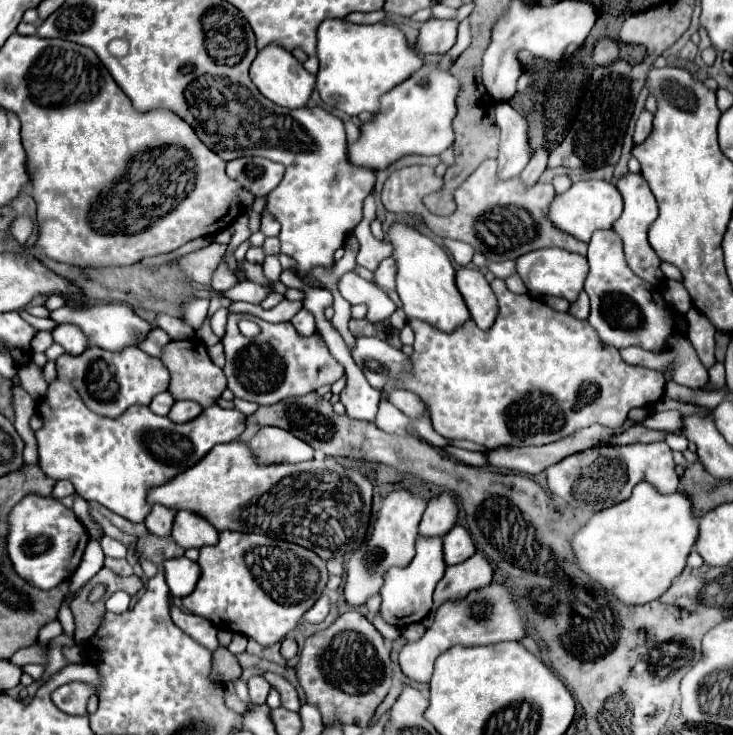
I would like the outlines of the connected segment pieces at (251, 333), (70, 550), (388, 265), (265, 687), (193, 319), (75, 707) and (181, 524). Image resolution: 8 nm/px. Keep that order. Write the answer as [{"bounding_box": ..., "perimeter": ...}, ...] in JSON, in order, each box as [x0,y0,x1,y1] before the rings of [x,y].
[{"bounding_box":[238,319,260,338],"perimeter":[[[242,319],[238,323],[240,332],[248,338],[254,338],[260,333],[260,327],[255,323],[247,319]]]},{"bounding_box":[6,496,90,590],"perimeter":[[[24,496],[24,500],[20,500],[8,516],[6,552],[10,562],[22,580],[40,590],[50,590],[76,572],[88,540],[90,534],[74,512],[52,496]]]},{"bounding_box":[374,258,396,290],"perimeter":[[[386,258],[380,262],[380,266],[374,272],[374,282],[384,288],[384,290],[394,290],[394,276],[396,276],[396,266],[392,258]]]},{"bounding_box":[248,676,270,704],"perimeter":[[[252,676],[248,680],[248,690],[250,690],[250,698],[254,704],[264,704],[270,692],[270,684],[264,680],[264,676]]]},{"bounding_box":[182,298,208,328],"perimeter":[[[196,298],[190,304],[184,304],[182,310],[184,310],[184,322],[190,324],[192,328],[200,328],[200,324],[204,322],[206,312],[208,312],[208,300]]]},{"bounding_box":[52,682,92,716],"perimeter":[[[72,682],[66,686],[60,686],[54,694],[52,700],[54,704],[64,710],[66,714],[74,714],[74,716],[84,716],[86,714],[86,700],[88,696],[92,696],[92,688],[88,684],[82,682]]]},{"bounding_box":[172,510,218,548],"perimeter":[[[186,510],[178,512],[174,520],[172,536],[184,548],[202,548],[218,542],[216,528],[208,520],[202,520],[202,516]]]}]

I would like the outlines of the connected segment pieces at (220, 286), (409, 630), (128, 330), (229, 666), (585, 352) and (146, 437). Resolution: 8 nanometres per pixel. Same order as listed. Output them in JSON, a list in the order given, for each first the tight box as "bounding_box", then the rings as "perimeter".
[{"bounding_box":[212,262,238,292],"perimeter":[[[222,262],[220,266],[218,266],[218,270],[216,270],[216,274],[214,274],[214,278],[212,278],[212,290],[218,290],[218,292],[226,292],[226,290],[230,290],[234,284],[236,284],[238,280],[236,280],[236,276],[226,268],[226,264]]]},{"bounding_box":[402,622,426,642],"perimeter":[[[416,622],[416,624],[410,624],[410,626],[402,628],[402,636],[404,636],[408,642],[412,642],[412,640],[418,640],[418,638],[420,638],[424,632],[426,632],[426,628],[424,628],[424,624],[420,624],[420,622]]]},{"bounding_box":[50,302,152,352],"perimeter":[[[98,302],[98,304],[88,304],[88,306],[76,306],[76,308],[64,306],[64,308],[58,308],[58,310],[50,312],[50,318],[58,324],[72,322],[72,324],[80,326],[80,330],[88,336],[90,344],[100,346],[100,348],[110,350],[110,352],[120,352],[122,348],[138,346],[138,342],[142,342],[152,332],[152,324],[148,324],[146,320],[136,316],[130,306],[116,304],[116,302],[114,304]]]},{"bounding_box":[210,646,242,682],"perimeter":[[[218,646],[214,652],[210,678],[218,680],[218,682],[230,682],[230,680],[238,678],[240,674],[242,674],[242,668],[238,664],[238,658],[226,646]]]},{"bounding_box":[384,278,664,448],"perimeter":[[[496,278],[490,286],[498,300],[498,316],[486,332],[474,322],[464,322],[454,332],[442,332],[422,320],[408,320],[408,326],[416,336],[414,352],[410,354],[412,368],[390,380],[384,388],[384,392],[390,392],[390,388],[404,386],[418,394],[430,406],[434,430],[444,438],[470,440],[484,448],[524,446],[520,442],[550,444],[554,440],[526,438],[560,440],[592,424],[620,428],[632,408],[654,406],[664,396],[664,376],[644,366],[626,364],[614,346],[600,340],[588,320],[578,320],[568,312],[554,312],[542,300],[528,294],[512,294],[504,280]]]},{"bounding_box":[36,376,246,522],"perimeter":[[[56,376],[48,384],[44,398],[38,402],[38,416],[42,418],[42,428],[36,430],[42,470],[54,480],[70,480],[84,500],[100,502],[102,506],[124,516],[130,522],[144,522],[150,514],[152,506],[146,500],[150,488],[166,484],[168,480],[178,476],[178,472],[194,466],[216,444],[238,440],[246,426],[246,416],[242,412],[238,412],[236,408],[224,410],[218,404],[206,408],[198,418],[184,424],[174,424],[170,418],[154,414],[148,406],[132,406],[118,418],[96,416],[94,412],[90,412],[90,408],[86,408],[86,404],[82,404],[76,388],[60,376]]]}]

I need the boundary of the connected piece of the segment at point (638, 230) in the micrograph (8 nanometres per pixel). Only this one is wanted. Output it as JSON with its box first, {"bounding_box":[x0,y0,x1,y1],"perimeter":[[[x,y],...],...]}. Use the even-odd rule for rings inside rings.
{"bounding_box":[614,172,664,286],"perimeter":[[[628,172],[626,176],[622,176],[616,184],[616,188],[620,190],[622,198],[624,198],[624,212],[622,216],[614,222],[614,232],[622,238],[624,242],[624,254],[626,254],[626,262],[628,266],[646,282],[650,282],[652,286],[660,286],[664,282],[664,274],[660,272],[660,258],[656,256],[656,252],[650,248],[648,244],[648,228],[650,224],[658,218],[658,204],[656,198],[650,190],[650,186],[646,184],[646,180],[640,174],[632,174]]]}

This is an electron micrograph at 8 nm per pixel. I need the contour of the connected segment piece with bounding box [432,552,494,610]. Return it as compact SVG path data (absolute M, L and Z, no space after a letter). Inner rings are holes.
M476 552L474 556L456 566L448 566L444 578L436 586L432 610L436 610L446 600L462 600L466 592L490 584L492 574L492 566L486 556L482 556L482 552Z

